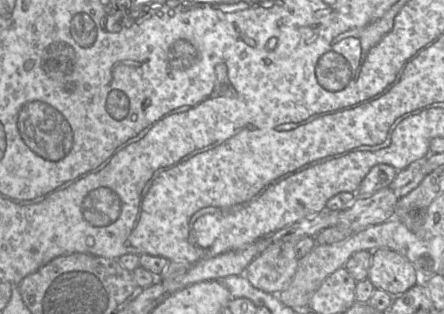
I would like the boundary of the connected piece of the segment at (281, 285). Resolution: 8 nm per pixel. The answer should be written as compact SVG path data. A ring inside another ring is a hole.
M278 241L271 244L248 265L245 277L264 292L280 293L290 284L298 268L296 243Z

